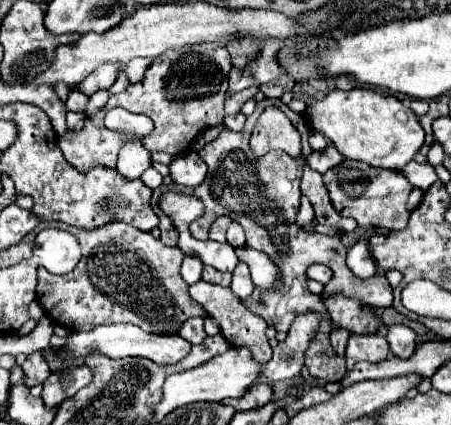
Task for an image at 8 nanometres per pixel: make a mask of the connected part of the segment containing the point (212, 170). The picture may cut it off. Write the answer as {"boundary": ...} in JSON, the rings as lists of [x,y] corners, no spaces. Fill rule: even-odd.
{"boundary":[[[279,100],[259,102],[257,110],[251,116],[247,116],[247,124],[241,132],[225,130],[213,142],[205,144],[199,150],[199,156],[209,166],[207,178],[203,184],[183,192],[197,196],[205,206],[205,214],[193,220],[189,230],[197,240],[207,240],[209,226],[217,216],[229,216],[243,226],[247,236],[247,246],[269,254],[269,258],[281,268],[281,280],[283,280],[283,286],[279,290],[271,294],[255,290],[251,298],[243,300],[243,304],[251,312],[265,318],[269,326],[293,322],[297,316],[307,312],[319,312],[321,324],[317,336],[313,338],[313,350],[307,350],[305,368],[313,378],[339,382],[339,378],[343,378],[343,374],[347,372],[345,356],[339,356],[329,344],[331,322],[327,320],[323,298],[313,296],[307,288],[307,268],[317,262],[327,264],[333,270],[333,280],[329,282],[329,294],[343,294],[351,300],[359,300],[365,306],[389,308],[393,304],[393,288],[385,276],[373,276],[367,280],[357,278],[345,264],[345,246],[341,244],[339,238],[313,238],[309,230],[301,230],[295,224],[295,214],[299,212],[299,202],[301,202],[299,182],[301,182],[303,160],[295,160],[280,150],[271,150],[255,162],[255,156],[249,150],[249,136],[255,124],[255,116],[259,116],[267,106],[279,106]]]}

